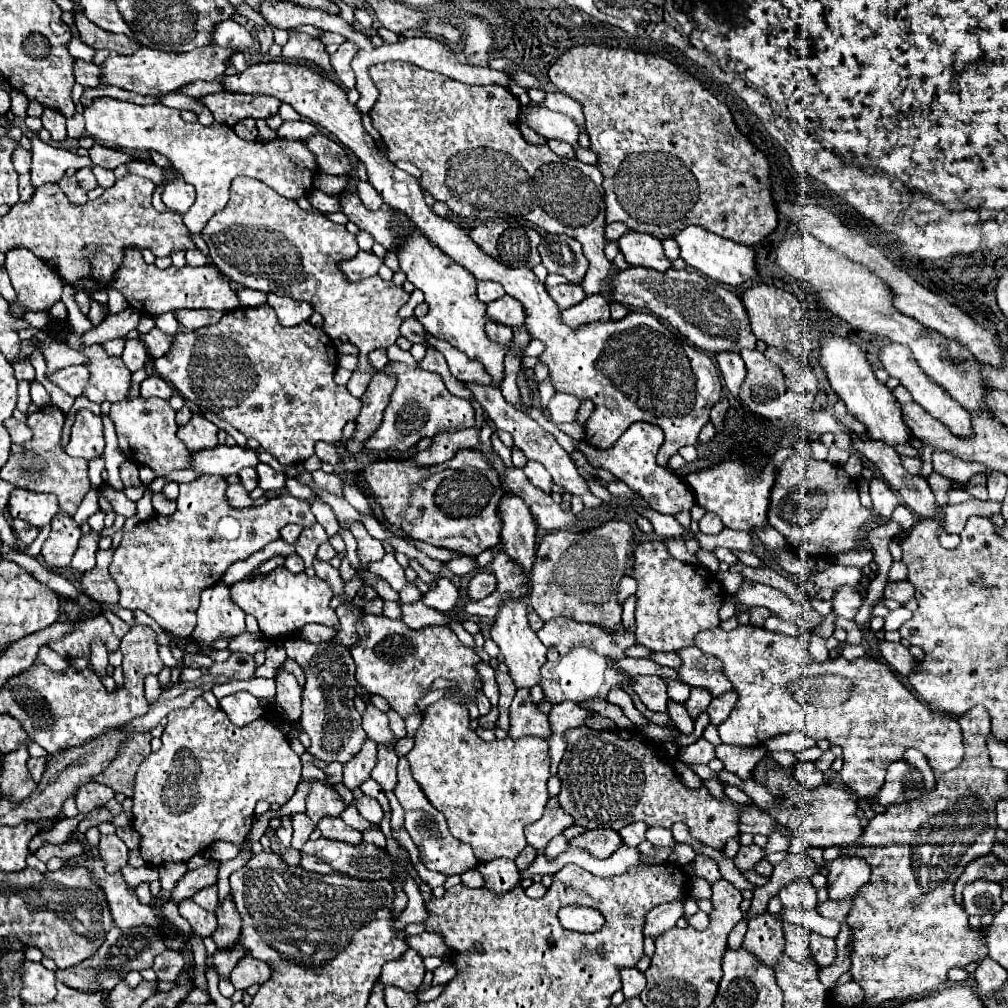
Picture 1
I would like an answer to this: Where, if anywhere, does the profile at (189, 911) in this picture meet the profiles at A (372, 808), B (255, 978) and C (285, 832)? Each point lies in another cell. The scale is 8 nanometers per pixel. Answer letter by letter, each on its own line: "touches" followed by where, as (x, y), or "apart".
A: apart
B: apart
C: apart

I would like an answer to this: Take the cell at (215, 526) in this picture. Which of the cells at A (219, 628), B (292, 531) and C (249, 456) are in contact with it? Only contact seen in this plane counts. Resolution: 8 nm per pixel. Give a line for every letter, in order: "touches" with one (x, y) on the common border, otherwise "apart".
A: touches (199, 604)
B: touches (288, 524)
C: touches (211, 474)

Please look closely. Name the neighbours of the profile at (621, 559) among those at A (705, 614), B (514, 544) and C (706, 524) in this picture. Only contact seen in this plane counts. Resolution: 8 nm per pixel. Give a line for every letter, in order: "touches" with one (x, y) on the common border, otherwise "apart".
A: touches (630, 559)
B: touches (534, 559)
C: apart

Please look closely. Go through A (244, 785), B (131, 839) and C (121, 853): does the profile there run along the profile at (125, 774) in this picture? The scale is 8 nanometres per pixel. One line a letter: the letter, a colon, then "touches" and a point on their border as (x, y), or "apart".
A: touches (136, 772)
B: apart
C: apart

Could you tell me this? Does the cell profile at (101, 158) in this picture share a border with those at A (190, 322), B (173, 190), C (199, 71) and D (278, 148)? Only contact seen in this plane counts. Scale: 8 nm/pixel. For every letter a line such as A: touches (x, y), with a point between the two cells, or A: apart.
A: apart
B: apart
C: apart
D: touches (112, 147)

